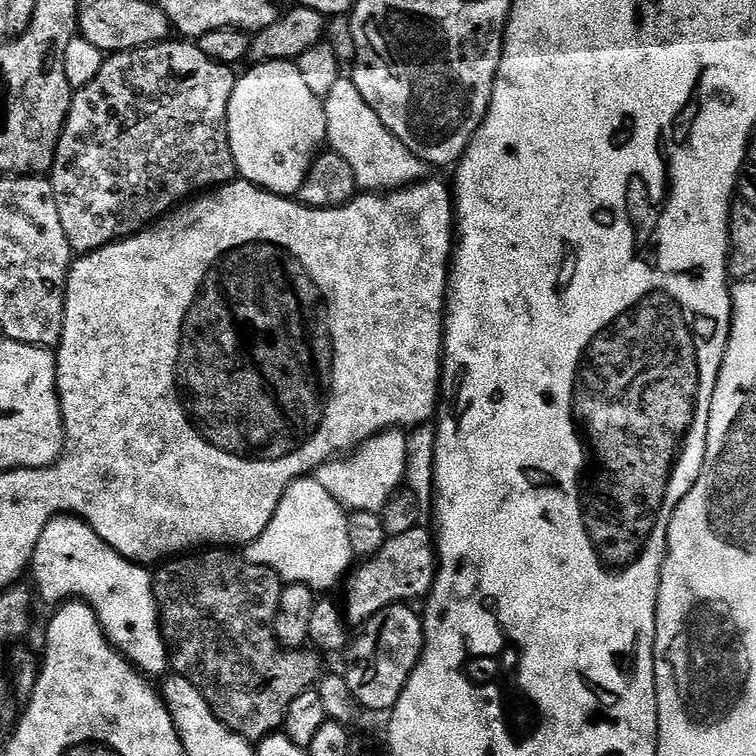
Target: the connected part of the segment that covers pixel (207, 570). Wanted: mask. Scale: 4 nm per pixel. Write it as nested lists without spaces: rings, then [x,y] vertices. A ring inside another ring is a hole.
[[[200,550],[169,559],[161,567],[165,568],[154,576],[156,604],[160,607],[162,631],[175,667],[177,664],[180,670],[200,668],[204,675],[203,691],[223,724],[245,740],[259,742],[283,725],[290,702],[315,685],[312,683],[320,676],[321,657],[315,651],[287,652],[280,648],[276,616],[285,585],[274,569],[252,564],[243,555],[235,556],[232,552],[235,551]]]

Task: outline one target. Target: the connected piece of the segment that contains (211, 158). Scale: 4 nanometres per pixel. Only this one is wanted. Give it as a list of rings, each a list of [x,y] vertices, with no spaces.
[[[161,42],[147,48],[135,48],[129,52],[114,52],[105,59],[102,70],[98,70],[95,76],[85,88],[79,89],[73,95],[72,105],[68,111],[68,121],[64,124],[64,131],[60,133],[60,145],[56,147],[56,162],[54,165],[55,179],[58,181],[56,201],[58,202],[58,214],[62,218],[62,230],[66,230],[68,241],[77,253],[92,252],[115,240],[125,240],[127,236],[135,236],[144,231],[161,216],[172,211],[181,202],[211,190],[221,184],[229,183],[237,179],[234,154],[230,150],[228,130],[225,125],[228,122],[228,97],[232,94],[233,77],[216,76],[212,72],[167,72],[164,63],[167,60],[180,60],[184,56],[184,48],[173,42]]]

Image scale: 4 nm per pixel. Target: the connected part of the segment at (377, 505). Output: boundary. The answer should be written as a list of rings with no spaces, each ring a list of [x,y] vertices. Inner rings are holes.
[[[389,430],[372,436],[359,448],[333,458],[317,468],[314,478],[345,510],[383,513],[393,496],[405,483],[408,460],[408,439],[403,431]]]

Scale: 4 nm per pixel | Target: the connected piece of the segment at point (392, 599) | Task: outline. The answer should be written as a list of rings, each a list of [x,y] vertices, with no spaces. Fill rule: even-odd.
[[[417,526],[406,530],[397,536],[389,535],[381,548],[367,557],[363,562],[357,563],[349,571],[346,577],[344,588],[344,600],[342,599],[342,611],[352,626],[363,626],[367,624],[374,614],[386,610],[391,604],[403,604],[405,602],[423,601],[428,593],[432,591],[432,583],[436,581],[436,566],[438,563],[438,548],[434,543],[434,536],[424,529],[424,526]]]

